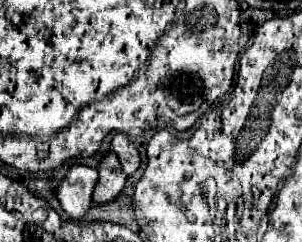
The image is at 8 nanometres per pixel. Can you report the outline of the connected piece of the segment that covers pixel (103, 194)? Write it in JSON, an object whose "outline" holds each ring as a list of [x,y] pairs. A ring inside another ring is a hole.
{"outline":[[[107,152],[107,156],[99,162],[97,170],[99,170],[99,182],[93,190],[93,200],[95,202],[109,202],[123,190],[127,176],[121,172],[119,160],[113,152]],[[107,162],[109,162],[111,170],[107,168]]]}

